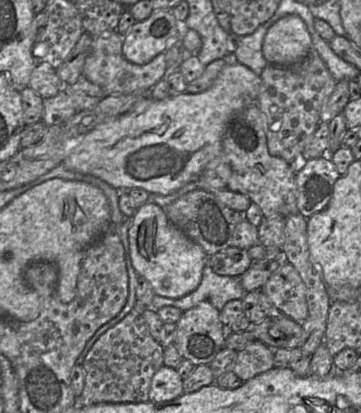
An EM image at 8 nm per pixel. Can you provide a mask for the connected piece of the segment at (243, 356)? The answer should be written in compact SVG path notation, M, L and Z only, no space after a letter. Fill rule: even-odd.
M255 340L237 352L232 371L246 382L272 368L274 368L274 350Z

